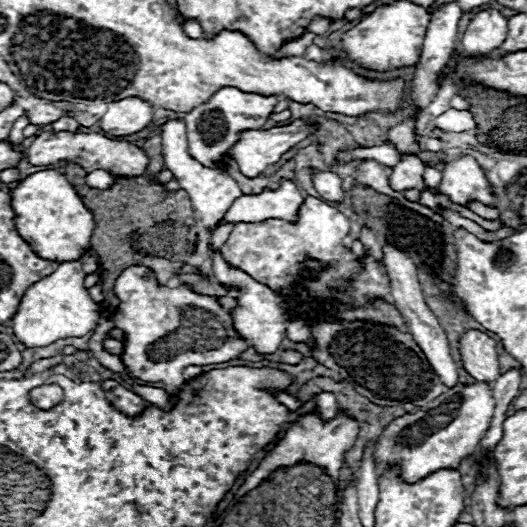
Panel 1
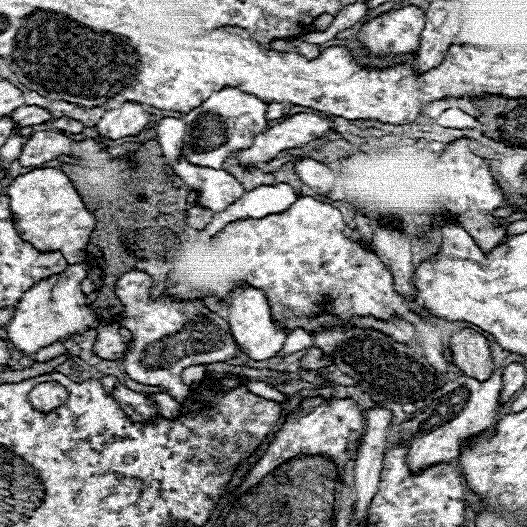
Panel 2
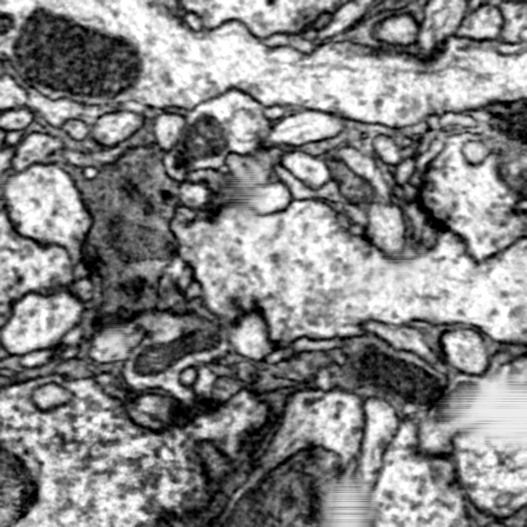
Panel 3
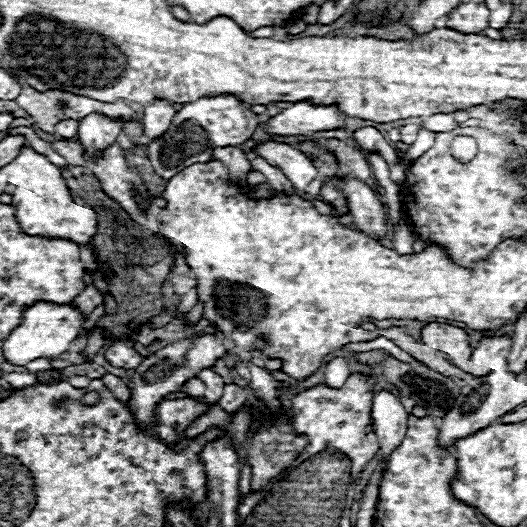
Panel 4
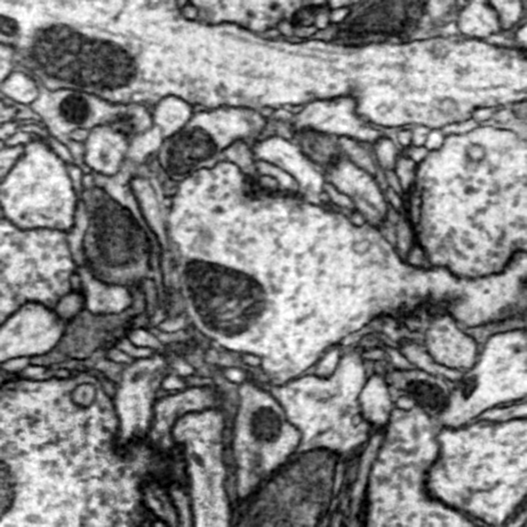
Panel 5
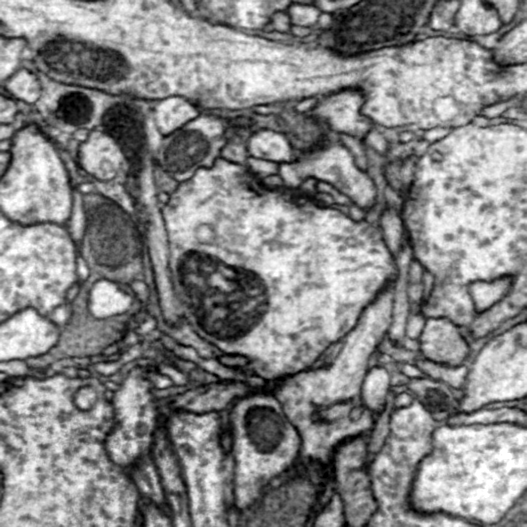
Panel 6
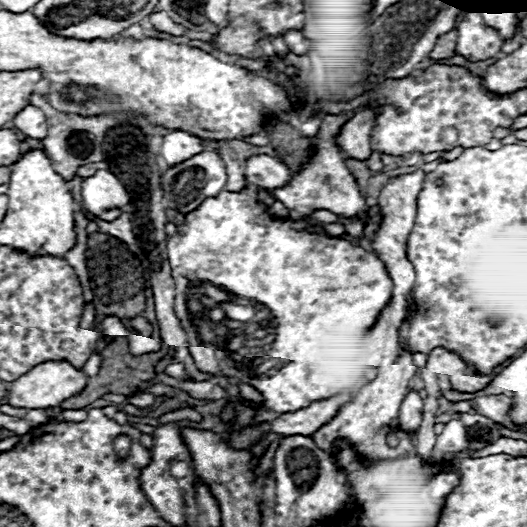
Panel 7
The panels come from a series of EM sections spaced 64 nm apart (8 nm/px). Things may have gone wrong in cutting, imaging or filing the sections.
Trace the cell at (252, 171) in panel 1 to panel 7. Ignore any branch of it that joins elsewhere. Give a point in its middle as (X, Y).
(354, 141)

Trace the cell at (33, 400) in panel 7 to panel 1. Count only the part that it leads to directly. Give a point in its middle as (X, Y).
(58, 307)

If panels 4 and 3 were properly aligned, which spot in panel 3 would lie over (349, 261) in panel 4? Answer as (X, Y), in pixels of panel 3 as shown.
(360, 265)

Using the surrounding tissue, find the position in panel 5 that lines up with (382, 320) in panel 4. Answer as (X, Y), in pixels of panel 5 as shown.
(393, 324)

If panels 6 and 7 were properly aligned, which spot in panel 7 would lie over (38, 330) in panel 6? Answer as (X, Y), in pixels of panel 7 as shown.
(73, 372)

